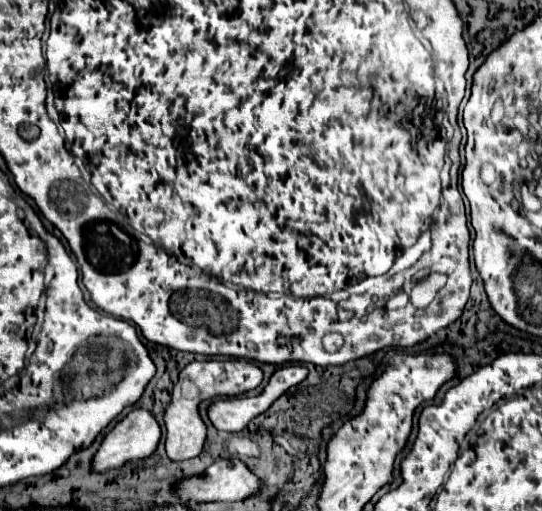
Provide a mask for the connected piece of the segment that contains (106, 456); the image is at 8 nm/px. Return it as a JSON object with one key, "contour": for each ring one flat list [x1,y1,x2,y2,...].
{"contour":[[134,408,132,412,128,412,104,438,100,450,96,452,94,456,94,464,92,468,102,472,102,470,108,470,108,468,118,468,122,466,124,462,130,462,130,460,138,460,138,458,148,458,156,448,158,448,158,442,160,442,160,436,162,436,162,428,158,424,158,420,154,418,154,414,146,408]]}

